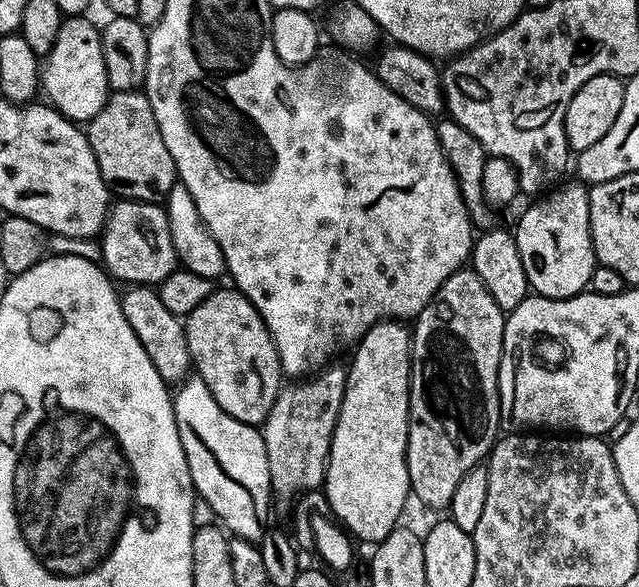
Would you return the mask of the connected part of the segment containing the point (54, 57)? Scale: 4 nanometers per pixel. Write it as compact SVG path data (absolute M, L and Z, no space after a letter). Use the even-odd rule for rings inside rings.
M87 16L64 17L61 28L57 32L57 40L53 40L53 48L45 55L45 69L41 74L41 90L46 101L54 106L60 114L76 124L86 124L107 103L109 87L105 76L105 56L101 56L100 27L94 26Z

